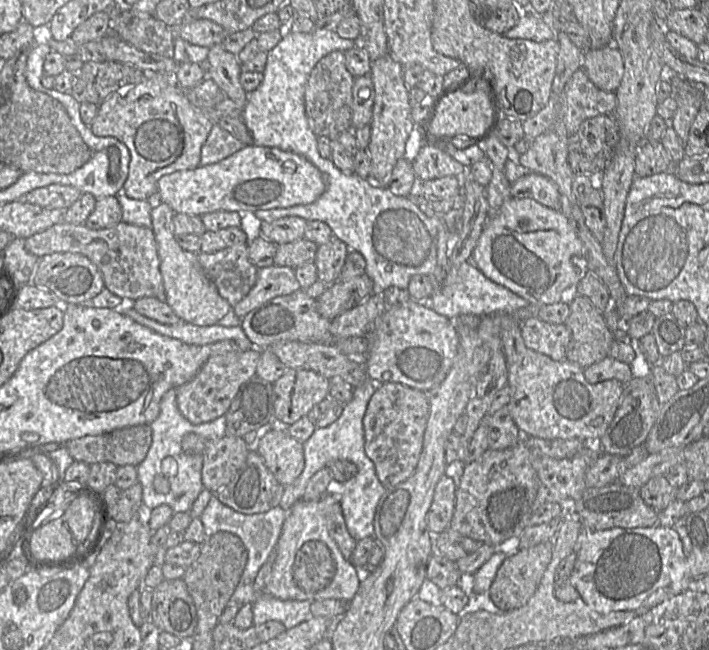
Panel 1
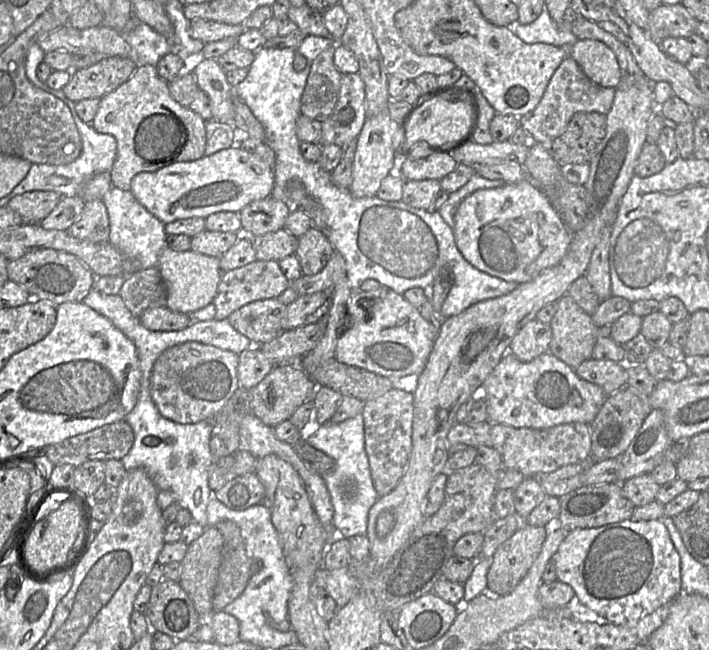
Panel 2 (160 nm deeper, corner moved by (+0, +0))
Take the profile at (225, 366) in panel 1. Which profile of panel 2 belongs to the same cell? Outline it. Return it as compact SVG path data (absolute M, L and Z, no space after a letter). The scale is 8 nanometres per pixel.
M188 341L164 350L150 376L150 395L159 413L181 424L213 419L238 388L238 354L216 346Z

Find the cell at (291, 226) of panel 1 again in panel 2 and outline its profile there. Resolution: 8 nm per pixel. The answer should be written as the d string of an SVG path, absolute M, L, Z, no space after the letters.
M272 196L256 200L239 211L242 228L252 236L259 236L284 228L291 213L287 205Z

